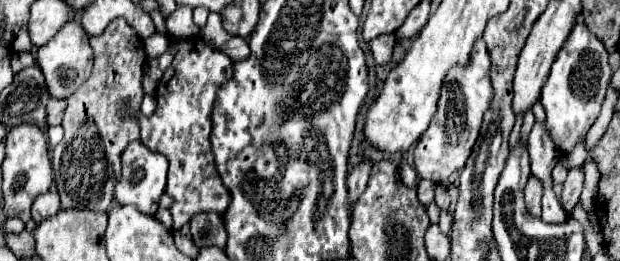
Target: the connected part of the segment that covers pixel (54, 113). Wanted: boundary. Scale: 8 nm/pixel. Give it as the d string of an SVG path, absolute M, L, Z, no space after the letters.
M50 98L48 106L46 106L46 110L48 110L48 126L54 126L54 124L60 124L60 122L62 122L64 106L66 106L66 102L64 102L64 100Z

